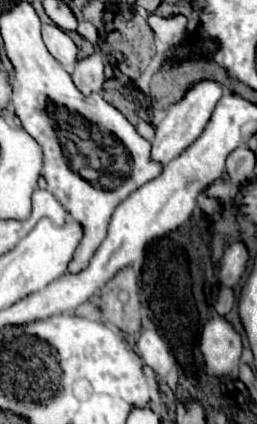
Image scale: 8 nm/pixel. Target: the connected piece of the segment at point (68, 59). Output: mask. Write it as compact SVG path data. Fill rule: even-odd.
M44 25L42 27L42 39L50 51L50 55L60 61L64 67L72 67L76 63L76 55L78 55L78 49L74 45L74 41L56 25Z

